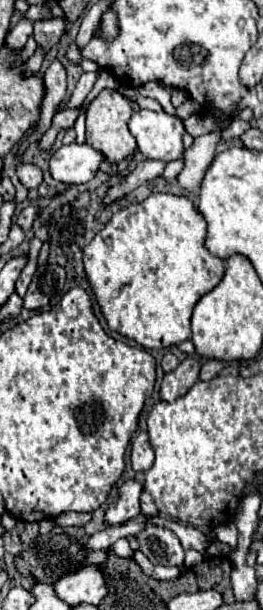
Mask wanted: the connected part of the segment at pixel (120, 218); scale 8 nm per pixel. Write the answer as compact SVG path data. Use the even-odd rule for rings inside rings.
M152 193L142 203L132 203L114 213L102 231L84 247L84 267L98 305L112 331L134 339L144 349L164 349L190 339L192 309L202 295L224 277L224 261L210 255L204 245L206 221L190 197Z

